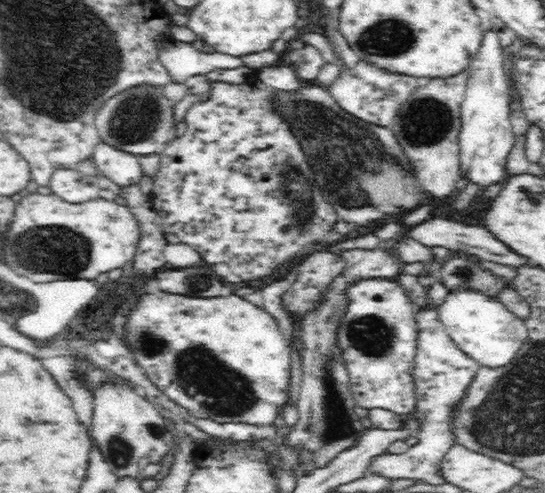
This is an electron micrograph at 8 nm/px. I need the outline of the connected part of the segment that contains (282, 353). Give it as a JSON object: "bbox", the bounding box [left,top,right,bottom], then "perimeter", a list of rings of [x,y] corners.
{"bbox":[127,291,290,429],"perimeter":[[[158,291],[144,296],[142,301],[137,305],[133,311],[131,318],[127,321],[127,341],[133,347],[133,359],[140,367],[143,367],[148,379],[153,382],[164,395],[167,395],[176,405],[184,407],[190,415],[196,419],[210,419],[218,423],[249,423],[256,425],[258,429],[271,426],[274,417],[278,415],[280,407],[286,401],[288,392],[288,385],[290,385],[290,347],[289,342],[284,338],[280,328],[276,325],[274,317],[258,306],[250,303],[246,299],[230,294],[229,296],[220,297],[182,297],[181,295],[174,295]]]}

